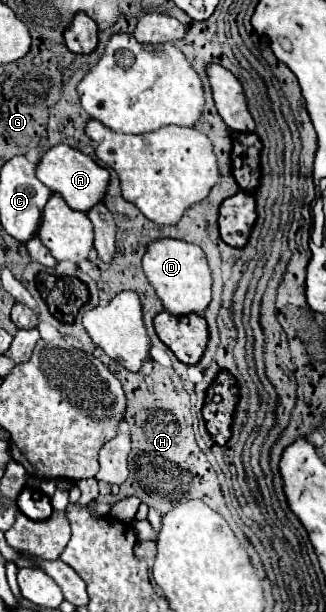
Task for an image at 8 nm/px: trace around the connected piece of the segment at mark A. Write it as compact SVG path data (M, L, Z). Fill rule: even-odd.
M54 145L50 147L36 165L36 177L52 191L64 197L64 201L76 211L88 211L92 205L100 203L106 193L108 185L108 171L100 167L92 157L84 155L82 151L68 147L68 145Z

